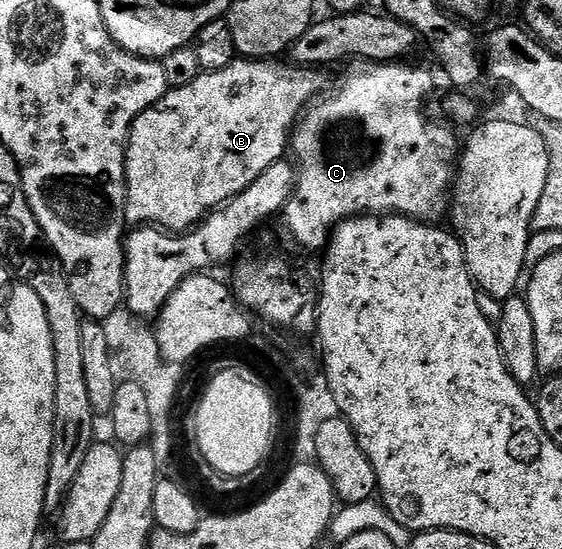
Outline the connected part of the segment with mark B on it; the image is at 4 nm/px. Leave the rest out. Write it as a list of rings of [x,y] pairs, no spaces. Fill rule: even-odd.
[[[237,58],[229,66],[225,66],[221,70],[216,72],[204,72],[202,76],[197,78],[197,82],[192,82],[189,86],[181,86],[180,88],[172,88],[168,91],[167,95],[163,97],[159,103],[153,105],[149,110],[145,110],[137,118],[137,122],[133,126],[131,131],[131,141],[127,144],[127,222],[131,226],[151,226],[155,225],[164,230],[170,230],[176,234],[182,234],[195,227],[201,220],[204,219],[212,210],[218,209],[220,206],[227,203],[228,200],[235,199],[235,196],[241,194],[245,191],[252,182],[255,181],[261,174],[265,174],[265,170],[269,170],[269,166],[273,166],[277,161],[284,159],[285,153],[283,151],[288,151],[289,145],[293,140],[293,133],[303,115],[307,111],[309,105],[316,98],[322,97],[325,92],[325,87],[323,88],[323,75],[322,71],[316,70],[314,68],[301,68],[298,66],[292,66],[290,63],[284,62],[284,64],[275,64],[279,62],[272,62],[267,58]]]

